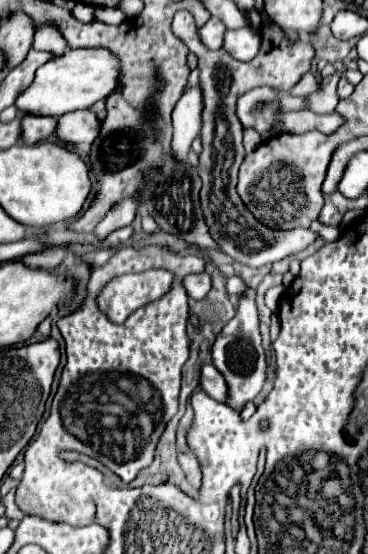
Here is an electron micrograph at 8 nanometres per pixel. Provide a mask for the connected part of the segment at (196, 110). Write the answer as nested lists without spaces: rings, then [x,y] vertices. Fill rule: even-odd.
[[[199,86],[187,90],[173,110],[173,152],[179,160],[187,158],[191,142],[201,130],[201,110],[203,102]]]

